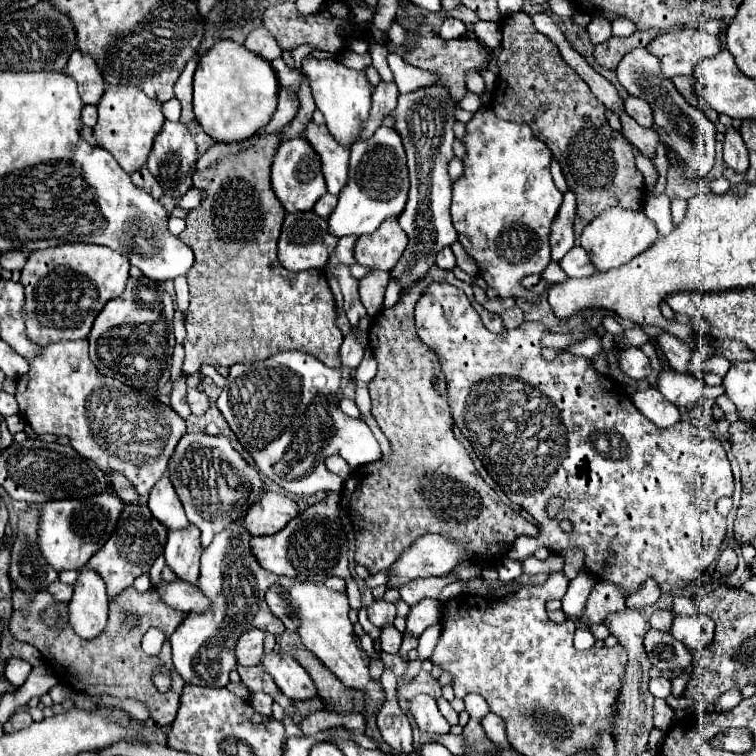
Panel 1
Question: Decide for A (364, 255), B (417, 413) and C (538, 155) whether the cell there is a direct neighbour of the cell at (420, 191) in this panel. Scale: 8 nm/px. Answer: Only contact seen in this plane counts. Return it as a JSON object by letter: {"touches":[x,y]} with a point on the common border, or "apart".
{"A":{"touches":[404,247]},"B":{"touches":[419,280]},"C":{"touches":[451,214]}}

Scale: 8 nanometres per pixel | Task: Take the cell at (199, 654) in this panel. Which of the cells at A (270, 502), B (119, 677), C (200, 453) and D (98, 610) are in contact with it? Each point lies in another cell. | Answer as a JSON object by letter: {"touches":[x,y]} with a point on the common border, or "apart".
{"A":{"touches":[246,529]},"B":{"touches":[171,651]},"C":{"touches":[222,530]},"D":"apart"}

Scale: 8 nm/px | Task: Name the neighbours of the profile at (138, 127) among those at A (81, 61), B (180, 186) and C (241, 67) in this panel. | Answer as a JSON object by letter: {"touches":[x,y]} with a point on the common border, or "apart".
{"A":{"touches":[102,95]},"B":{"touches":[152,142]},"C":"apart"}

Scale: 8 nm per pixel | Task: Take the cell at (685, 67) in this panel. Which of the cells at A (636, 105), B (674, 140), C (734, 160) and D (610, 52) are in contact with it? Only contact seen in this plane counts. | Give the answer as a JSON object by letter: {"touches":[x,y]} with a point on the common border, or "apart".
{"A":"apart","B":{"touches":[660,63]},"C":"apart","D":{"touches":[653,38]}}

